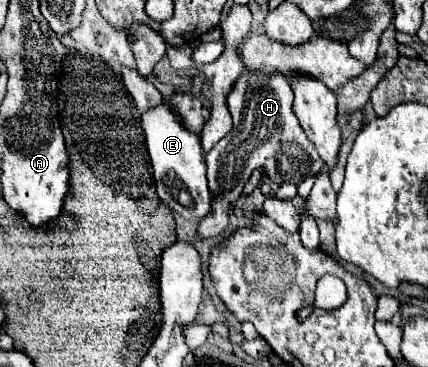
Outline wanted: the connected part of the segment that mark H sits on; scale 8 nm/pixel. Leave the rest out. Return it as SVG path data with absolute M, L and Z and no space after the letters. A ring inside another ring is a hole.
M244 69L238 77L228 95L228 109L234 119L234 127L210 153L206 153L208 183L214 193L214 213L200 221L200 237L216 237L228 227L228 205L240 197L250 173L256 167L264 167L266 177L278 185L298 185L308 175L320 173L324 161L294 117L292 101L294 95L284 77L262 77L262 73L250 73L250 69Z

